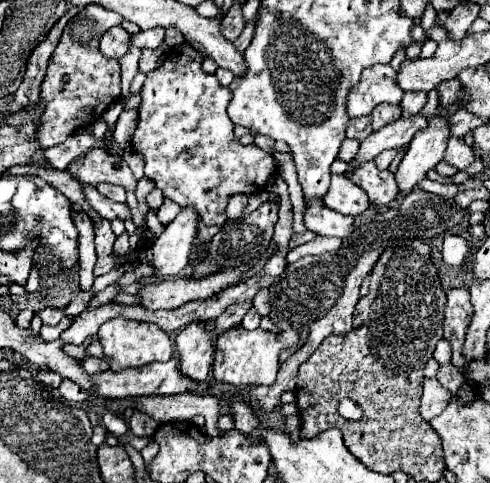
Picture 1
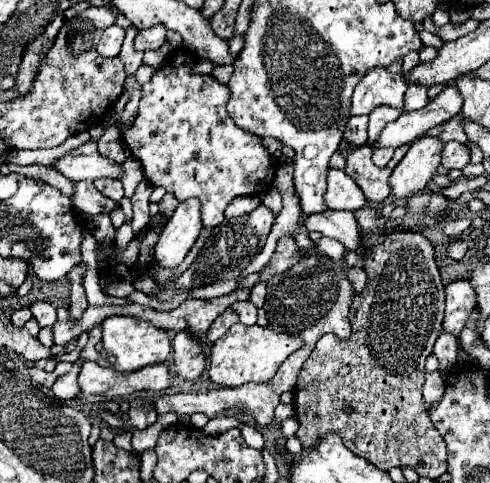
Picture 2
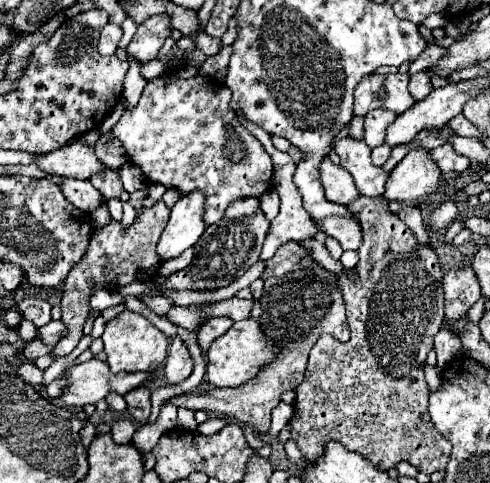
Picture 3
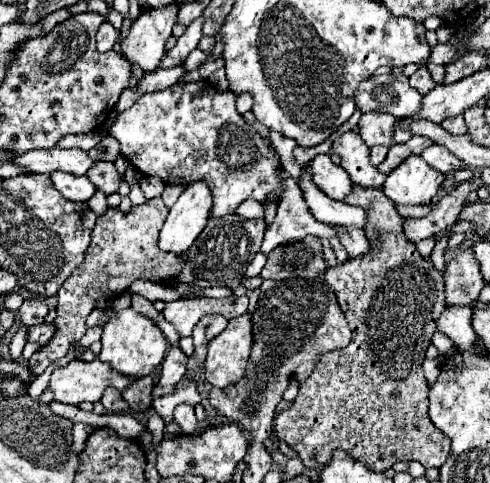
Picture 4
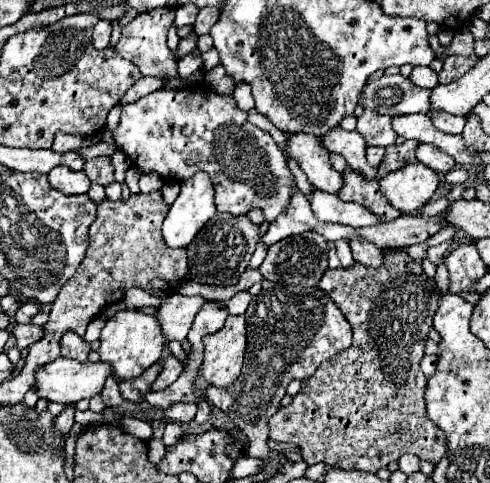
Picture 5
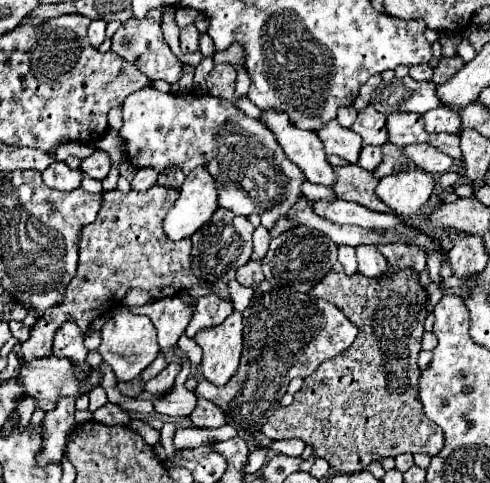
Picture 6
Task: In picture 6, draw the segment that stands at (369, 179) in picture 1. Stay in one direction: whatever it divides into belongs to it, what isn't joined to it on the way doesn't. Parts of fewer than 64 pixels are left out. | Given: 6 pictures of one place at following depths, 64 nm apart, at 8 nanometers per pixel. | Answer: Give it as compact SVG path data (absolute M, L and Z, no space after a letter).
M336 120L328 122L322 130L318 130L318 138L324 144L326 154L336 154L346 158L350 164L358 164L360 150L362 150L362 138L348 128L342 128Z

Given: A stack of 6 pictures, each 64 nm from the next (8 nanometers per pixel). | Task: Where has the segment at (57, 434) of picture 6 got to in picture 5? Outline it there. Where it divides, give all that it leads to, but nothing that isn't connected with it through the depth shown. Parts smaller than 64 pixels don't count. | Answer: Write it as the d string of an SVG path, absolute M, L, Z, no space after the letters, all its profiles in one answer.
M68 406L58 418L56 418L56 430L62 432L62 438L68 438L68 432L74 424L74 406Z

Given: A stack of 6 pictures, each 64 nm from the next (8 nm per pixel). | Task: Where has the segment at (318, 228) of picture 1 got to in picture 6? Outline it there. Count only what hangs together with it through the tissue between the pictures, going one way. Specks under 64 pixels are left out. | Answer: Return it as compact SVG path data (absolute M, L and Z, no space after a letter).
M356 246L356 258L358 258L358 270L368 278L380 278L388 274L388 262L378 252L376 246Z

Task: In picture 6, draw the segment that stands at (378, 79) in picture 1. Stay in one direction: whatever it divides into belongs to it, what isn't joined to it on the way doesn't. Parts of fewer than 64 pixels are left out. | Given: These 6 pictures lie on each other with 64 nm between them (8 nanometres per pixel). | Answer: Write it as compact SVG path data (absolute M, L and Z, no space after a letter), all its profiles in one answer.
M410 76L394 78L390 84L382 84L376 90L374 100L370 104L382 112L418 112L424 114L432 108L442 106L436 96L434 82L416 82Z

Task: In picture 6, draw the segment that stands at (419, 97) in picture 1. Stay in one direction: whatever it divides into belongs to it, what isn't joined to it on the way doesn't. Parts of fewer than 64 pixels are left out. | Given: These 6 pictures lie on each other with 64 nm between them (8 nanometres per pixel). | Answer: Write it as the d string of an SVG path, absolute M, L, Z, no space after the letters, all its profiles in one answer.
M418 64L410 68L410 76L418 82L430 82L432 80L432 68L428 64Z

